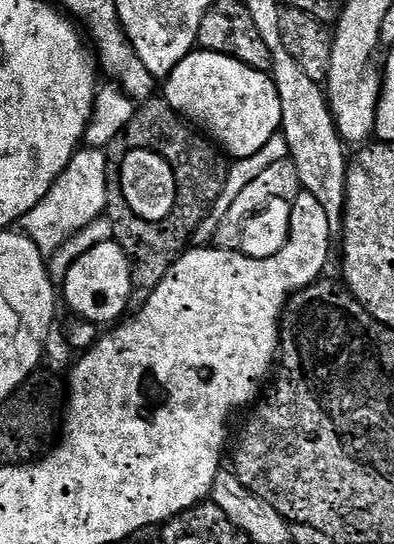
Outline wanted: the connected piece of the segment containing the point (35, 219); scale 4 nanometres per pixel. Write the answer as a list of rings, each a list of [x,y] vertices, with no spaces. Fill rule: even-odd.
[[[82,147],[73,155],[72,162],[63,170],[63,174],[59,174],[51,190],[47,190],[43,202],[39,202],[35,210],[31,210],[19,221],[20,231],[29,236],[35,246],[39,246],[42,254],[52,254],[59,250],[89,223],[106,215],[107,205],[111,200],[105,176],[106,167],[107,161],[102,149]]]

